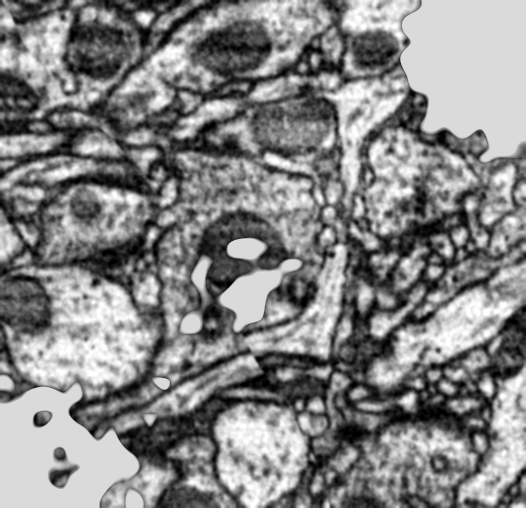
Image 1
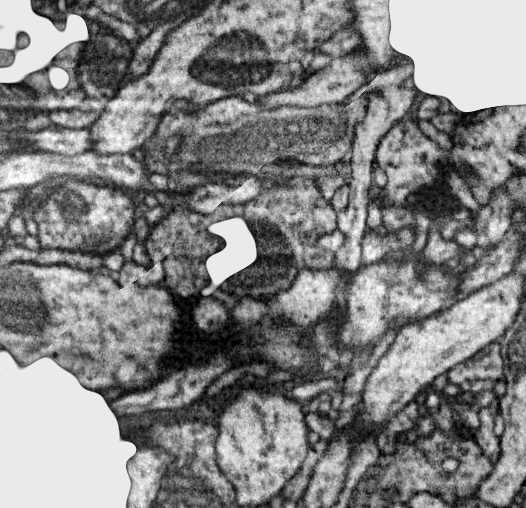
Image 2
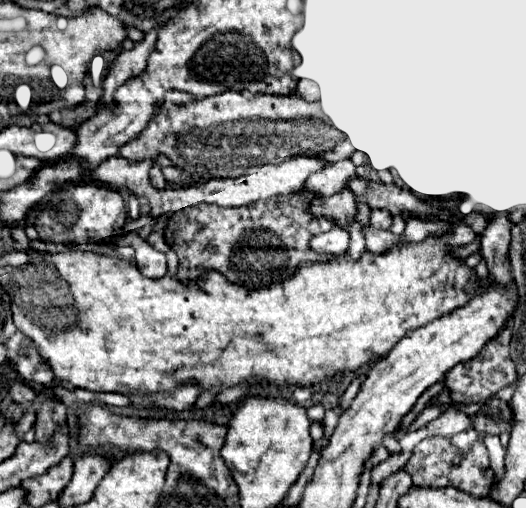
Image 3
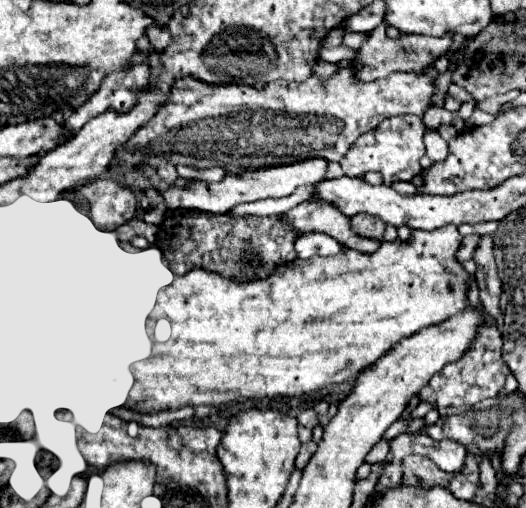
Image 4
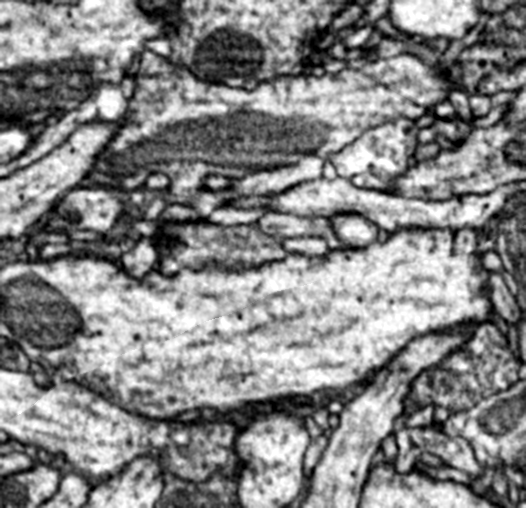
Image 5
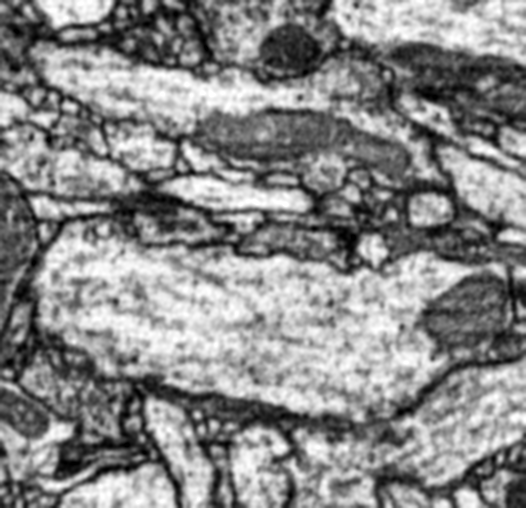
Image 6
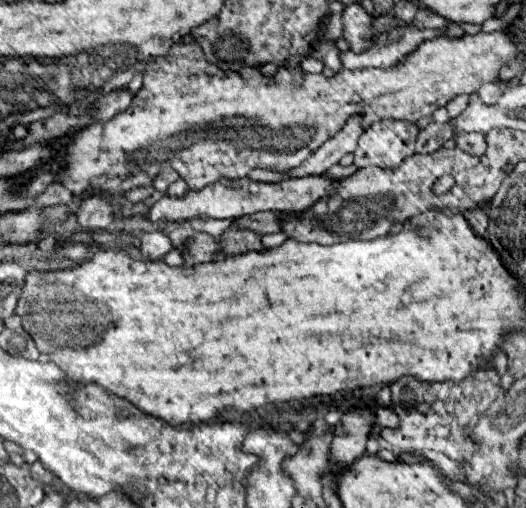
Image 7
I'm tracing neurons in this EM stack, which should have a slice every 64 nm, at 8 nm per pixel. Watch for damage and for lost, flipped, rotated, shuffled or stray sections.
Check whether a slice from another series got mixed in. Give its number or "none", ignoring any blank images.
none

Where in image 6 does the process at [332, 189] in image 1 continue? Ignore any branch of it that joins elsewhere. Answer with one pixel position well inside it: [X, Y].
[245, 223]

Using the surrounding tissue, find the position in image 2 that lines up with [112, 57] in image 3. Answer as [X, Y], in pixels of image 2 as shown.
[117, 57]

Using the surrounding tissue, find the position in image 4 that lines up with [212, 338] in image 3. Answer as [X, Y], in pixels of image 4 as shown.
[201, 344]

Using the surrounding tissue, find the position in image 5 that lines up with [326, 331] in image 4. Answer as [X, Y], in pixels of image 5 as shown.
[336, 327]

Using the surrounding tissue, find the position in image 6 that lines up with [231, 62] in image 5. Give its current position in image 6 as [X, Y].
[284, 58]

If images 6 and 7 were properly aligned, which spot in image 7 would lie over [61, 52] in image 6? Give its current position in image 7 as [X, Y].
[464, 52]

